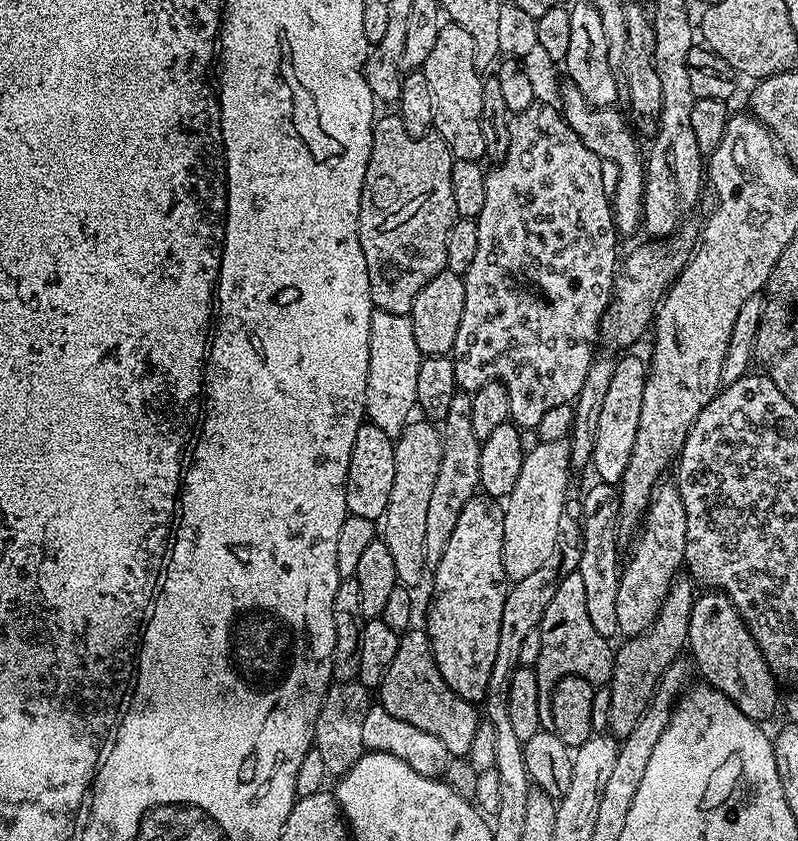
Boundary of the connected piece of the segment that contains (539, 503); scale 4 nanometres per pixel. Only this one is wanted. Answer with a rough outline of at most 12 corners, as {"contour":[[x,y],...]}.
{"contour":[[567,439],[524,453],[504,504],[512,582],[551,561],[574,475]]}

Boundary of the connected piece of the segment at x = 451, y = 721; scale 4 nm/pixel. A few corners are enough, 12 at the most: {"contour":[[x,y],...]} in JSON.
{"contour":[[423,627],[401,635],[379,704],[467,757],[481,713]]}

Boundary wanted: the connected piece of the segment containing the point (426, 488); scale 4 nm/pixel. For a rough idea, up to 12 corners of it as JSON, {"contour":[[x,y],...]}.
{"contour":[[435,423],[394,440],[382,539],[397,581],[417,586],[430,494],[442,466]]}

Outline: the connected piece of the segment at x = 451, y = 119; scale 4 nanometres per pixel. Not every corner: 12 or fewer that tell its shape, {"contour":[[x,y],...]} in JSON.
{"contour":[[441,23],[423,72],[435,135],[485,159],[481,69],[462,26]]}

